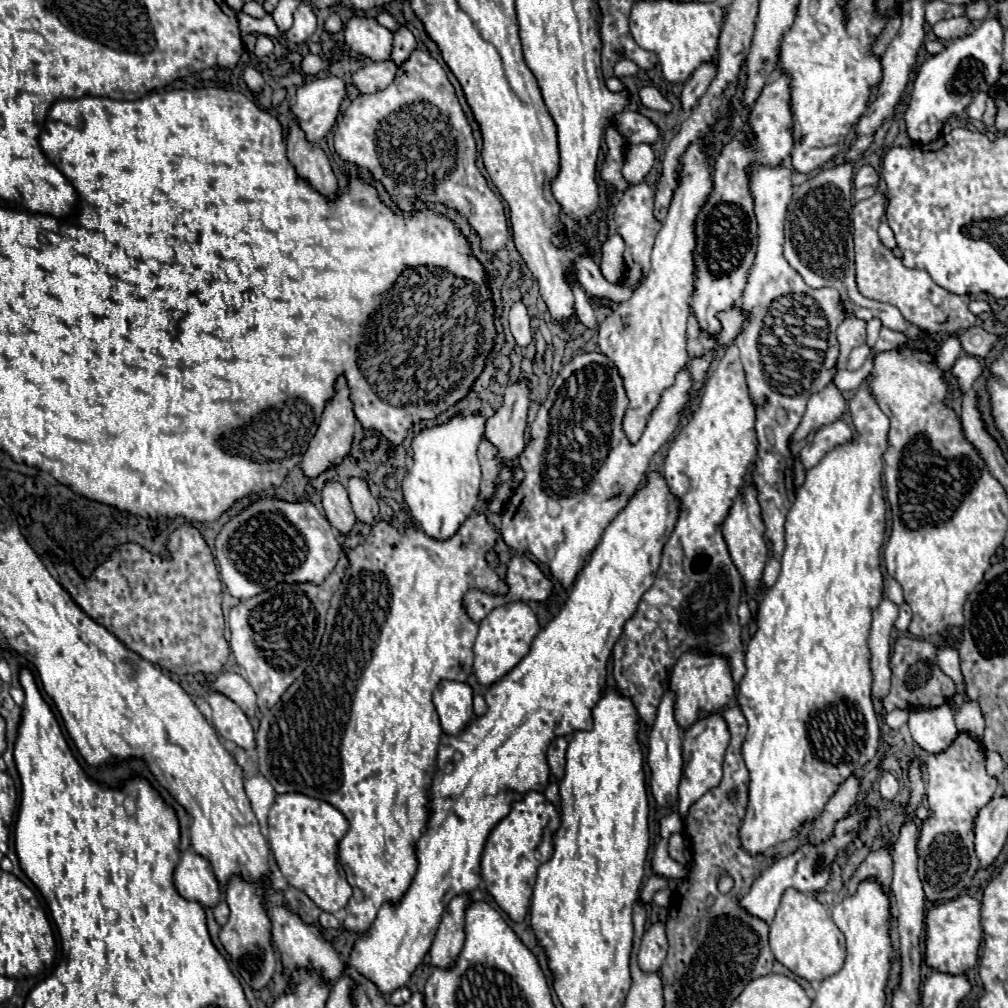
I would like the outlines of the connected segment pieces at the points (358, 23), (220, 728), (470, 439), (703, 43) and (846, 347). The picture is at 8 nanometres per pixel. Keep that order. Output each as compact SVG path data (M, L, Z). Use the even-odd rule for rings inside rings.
M352 17L344 27L346 43L358 55L364 55L372 61L386 61L392 53L394 35L382 27L376 19Z
M210 691L208 703L212 707L212 721L216 731L242 749L254 749L254 731L244 711L218 691Z
M458 413L448 423L422 429L412 439L412 467L402 479L402 493L412 517L434 539L452 537L478 505L480 463L476 449L484 437L484 425L482 413Z
M638 1L630 15L630 33L642 49L656 53L670 83L684 83L702 63L714 61L722 21L724 13L716 3Z
M848 313L848 317L838 327L838 341L840 341L840 357L838 357L836 367L846 369L850 351L854 347L864 345L864 341L866 341L866 321L856 319L852 313Z

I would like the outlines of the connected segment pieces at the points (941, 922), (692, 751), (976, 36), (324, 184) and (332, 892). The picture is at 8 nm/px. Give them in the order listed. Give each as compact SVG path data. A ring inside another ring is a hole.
M964 895L940 903L926 913L926 963L942 973L964 973L978 961L978 947L982 941L980 901Z
M708 713L702 719L696 719L688 729L684 729L684 739L682 739L682 757L684 757L684 767L682 767L682 781L678 789L678 811L682 819L686 819L686 813L694 801L698 801L708 789L720 785L722 779L722 759L724 751L730 741L730 731L720 713Z
M986 19L970 35L954 39L938 55L928 57L910 91L910 103L904 111L906 133L916 143L928 143L942 133L944 121L950 113L962 113L978 91L988 91L992 83L1000 77L1002 65L1002 47L1004 47L1004 29L996 19Z
M294 119L288 133L288 159L294 165L300 179L308 181L308 185L314 187L326 199L336 201L338 183L326 153L318 145L306 141L304 131L298 127Z
M284 793L276 795L270 807L268 829L276 863L286 881L292 887L304 891L322 911L336 913L342 909L352 895L352 887L338 869L338 841L348 831L346 817L326 801L302 793ZM322 811L334 813L326 815L322 821Z

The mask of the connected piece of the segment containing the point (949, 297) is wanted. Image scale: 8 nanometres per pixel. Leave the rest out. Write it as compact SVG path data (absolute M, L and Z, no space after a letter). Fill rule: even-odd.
M874 193L870 199L858 201L852 211L854 221L854 263L858 291L874 301L896 305L904 319L930 335L958 335L976 323L976 315L968 311L970 297L948 293L938 287L922 269L908 269L894 253L878 239L878 225L886 211L886 197Z

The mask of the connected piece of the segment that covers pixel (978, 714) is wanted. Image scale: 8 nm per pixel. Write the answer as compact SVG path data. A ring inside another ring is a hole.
M978 701L962 703L954 711L954 721L956 721L958 729L964 729L964 731L972 733L972 737L976 737L976 739L982 739L984 719L982 719L982 711L980 711L980 703Z

